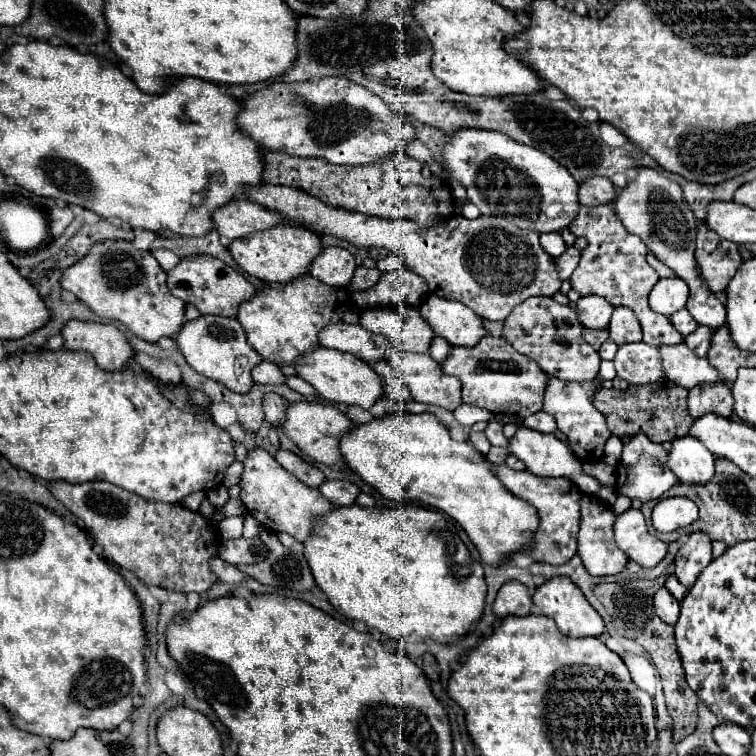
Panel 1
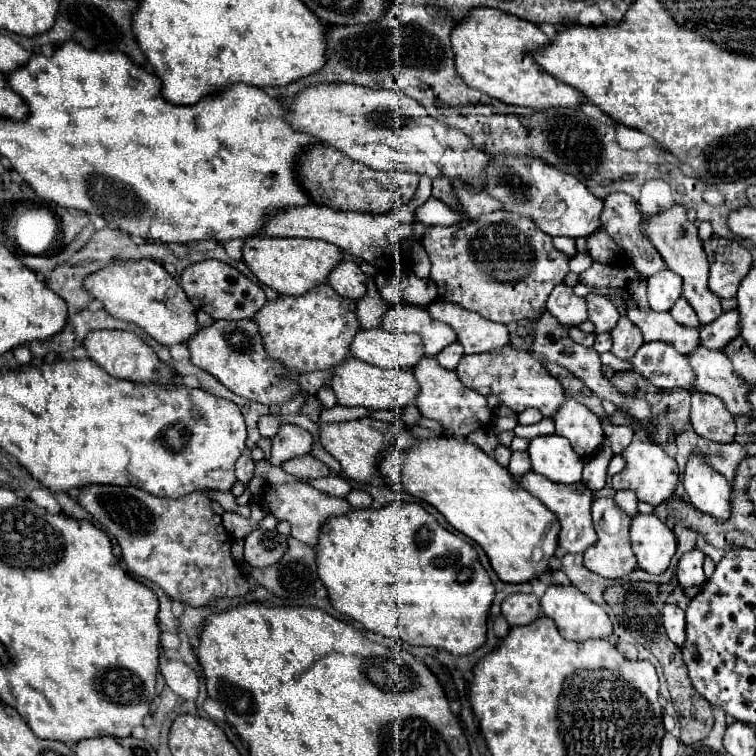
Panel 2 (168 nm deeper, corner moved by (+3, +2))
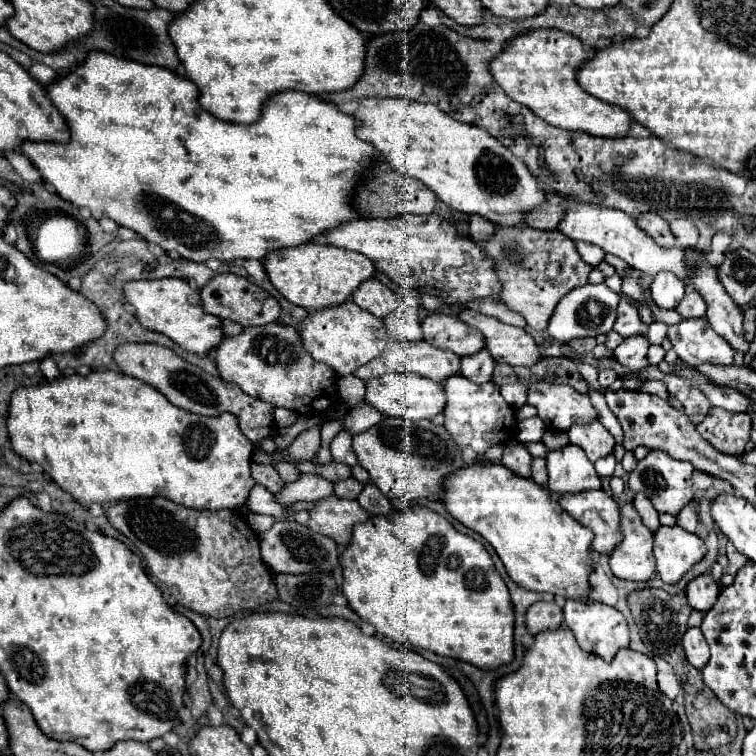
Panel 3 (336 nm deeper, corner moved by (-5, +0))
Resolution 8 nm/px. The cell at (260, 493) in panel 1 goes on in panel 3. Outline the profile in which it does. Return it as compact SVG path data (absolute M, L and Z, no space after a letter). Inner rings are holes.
M327 496L313 502L309 510L309 530L323 534L337 544L347 544L351 540L351 528L365 522L369 514L359 506L357 500L343 500L337 496Z

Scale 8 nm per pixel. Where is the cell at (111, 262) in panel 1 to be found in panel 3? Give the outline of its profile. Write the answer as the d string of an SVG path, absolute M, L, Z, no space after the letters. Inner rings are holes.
M157 278L157 280L131 280L123 286L123 298L135 308L135 318L141 326L161 332L187 352L205 354L215 348L221 338L221 320L203 312L199 292L193 290L183 278Z

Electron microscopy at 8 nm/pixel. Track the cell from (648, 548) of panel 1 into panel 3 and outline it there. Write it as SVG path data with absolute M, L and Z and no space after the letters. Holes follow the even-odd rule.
M659 526L659 530L653 532L653 538L657 574L667 584L679 582L681 576L707 552L701 538L679 526Z

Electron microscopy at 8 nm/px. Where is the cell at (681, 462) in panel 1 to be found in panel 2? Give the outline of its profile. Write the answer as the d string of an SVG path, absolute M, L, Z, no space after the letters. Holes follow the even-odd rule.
M695 452L685 470L685 490L691 506L699 512L725 522L731 516L731 486L711 466L703 462L703 454Z

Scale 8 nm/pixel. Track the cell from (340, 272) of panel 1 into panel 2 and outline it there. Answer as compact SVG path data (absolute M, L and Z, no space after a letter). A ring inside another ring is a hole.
M339 262L329 274L329 284L339 296L359 300L367 292L367 276L355 262Z

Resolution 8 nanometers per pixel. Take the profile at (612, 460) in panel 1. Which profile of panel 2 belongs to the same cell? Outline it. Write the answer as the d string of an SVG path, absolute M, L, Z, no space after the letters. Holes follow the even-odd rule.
M607 424L605 426L605 434L611 442L611 448L615 454L621 454L629 444L631 444L631 438L633 438L633 430L629 426L613 426L613 424Z

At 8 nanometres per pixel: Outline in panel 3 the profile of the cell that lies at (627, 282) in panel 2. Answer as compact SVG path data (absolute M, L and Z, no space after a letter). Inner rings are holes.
M705 318L681 320L667 328L667 338L677 356L691 366L701 364L733 364L735 350L725 342Z

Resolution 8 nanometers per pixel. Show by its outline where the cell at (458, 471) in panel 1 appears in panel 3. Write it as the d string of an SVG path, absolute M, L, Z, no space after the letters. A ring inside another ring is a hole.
M479 460L475 464L463 464L459 470L449 474L443 482L443 506L447 512L457 518L463 526L475 530L481 534L499 554L501 562L505 564L505 570L509 578L531 592L551 592L559 594L563 598L575 598L585 600L589 594L589 582L587 576L593 570L593 560L589 558L589 544L591 544L591 532L581 526L577 520L573 520L565 510L561 510L559 502L547 492L545 486L537 486L531 478L523 478L503 464Z

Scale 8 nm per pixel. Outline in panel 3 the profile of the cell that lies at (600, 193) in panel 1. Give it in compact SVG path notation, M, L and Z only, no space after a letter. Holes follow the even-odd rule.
M643 212L643 214L639 214L639 218L635 218L635 222L643 232L647 232L655 240L655 244L659 244L663 248L675 246L675 238L669 230L669 224L661 216L657 216L653 212Z

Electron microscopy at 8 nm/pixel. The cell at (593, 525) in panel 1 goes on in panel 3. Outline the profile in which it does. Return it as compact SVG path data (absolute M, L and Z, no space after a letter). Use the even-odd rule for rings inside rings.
M631 502L619 506L621 542L609 552L609 568L621 580L649 580L655 574L653 532L643 526Z

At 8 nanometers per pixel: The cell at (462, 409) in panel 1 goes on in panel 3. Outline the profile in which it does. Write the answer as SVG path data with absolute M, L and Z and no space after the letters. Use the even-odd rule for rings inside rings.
M507 384L500 388L504 400L514 408L520 408L527 402L527 386L524 384Z

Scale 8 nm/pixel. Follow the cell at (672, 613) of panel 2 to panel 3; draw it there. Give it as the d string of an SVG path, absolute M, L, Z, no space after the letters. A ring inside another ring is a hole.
M689 628L689 630L683 634L683 648L685 648L687 660L689 660L695 668L705 666L705 660L709 660L709 646L707 646L705 636L701 634L699 628Z

